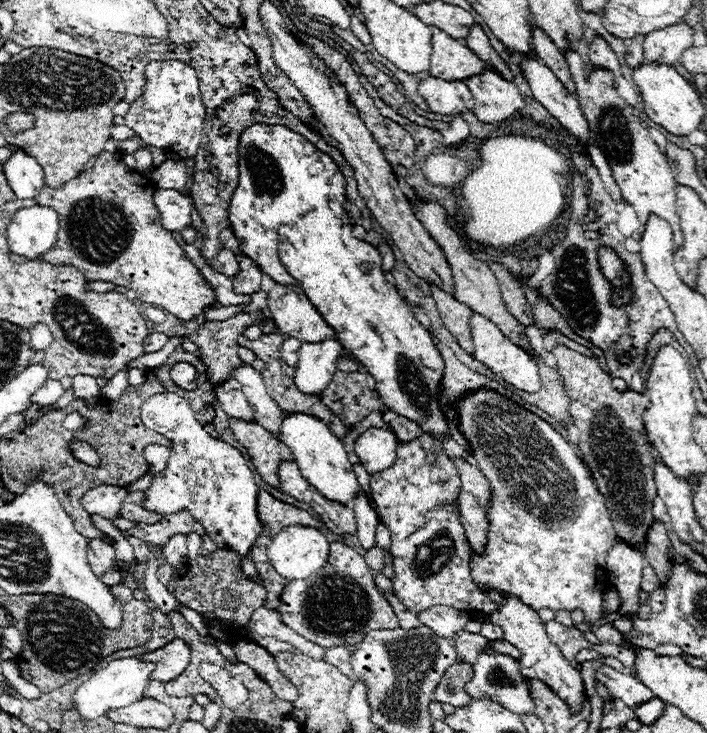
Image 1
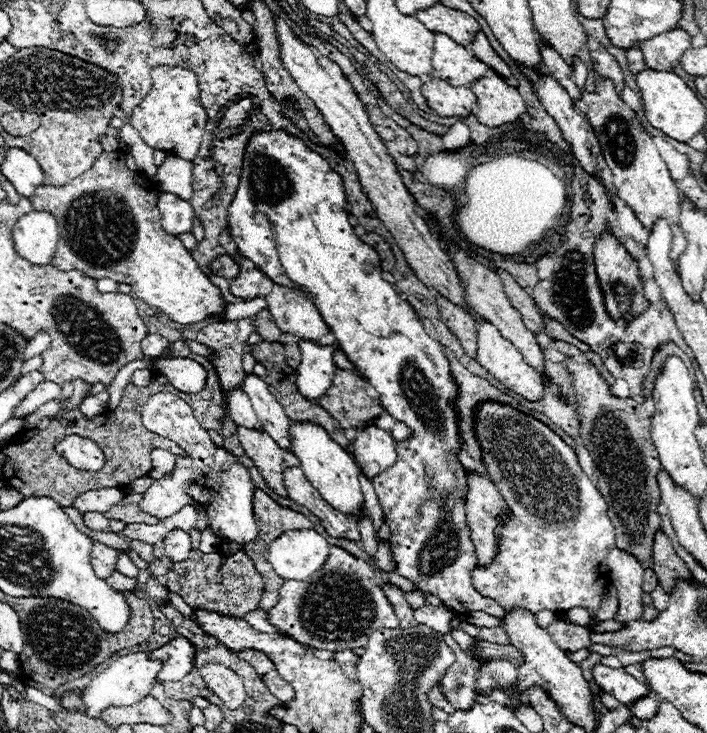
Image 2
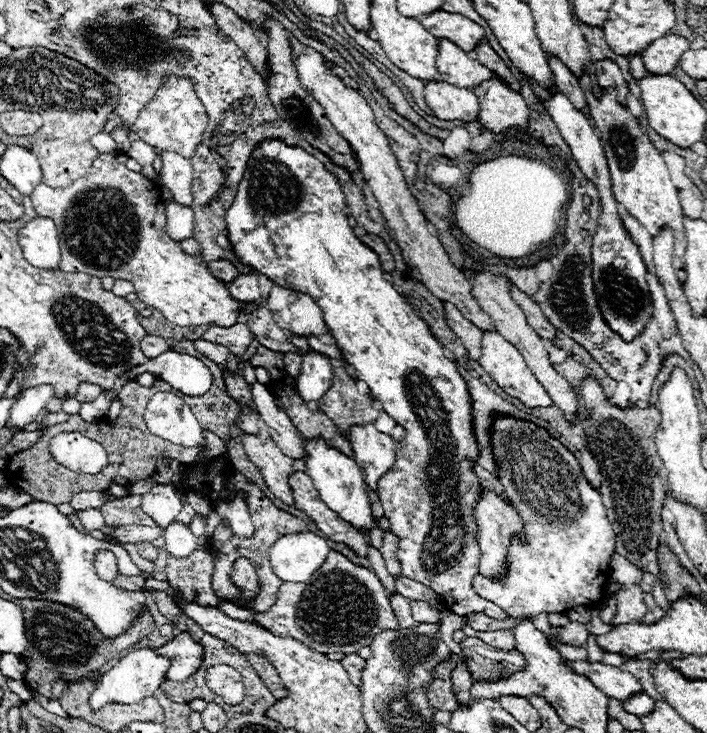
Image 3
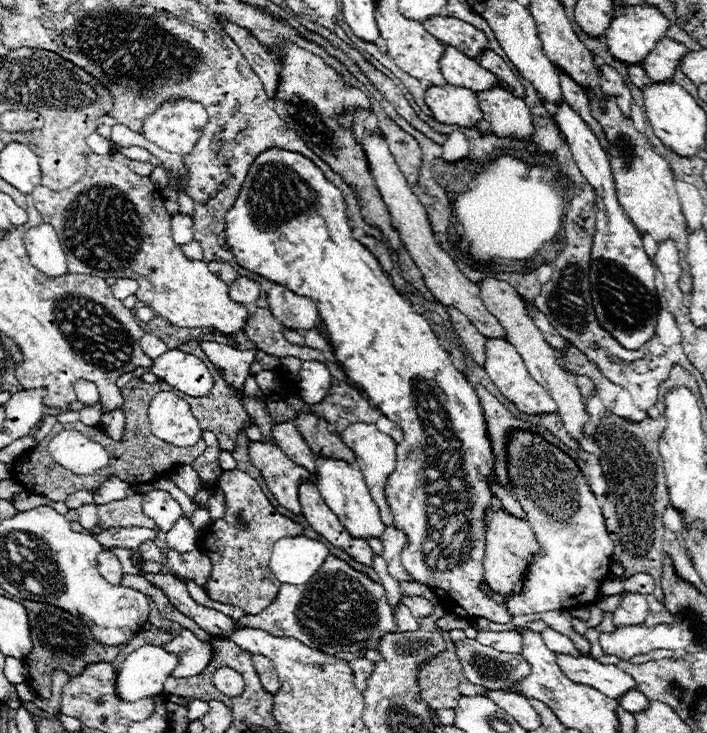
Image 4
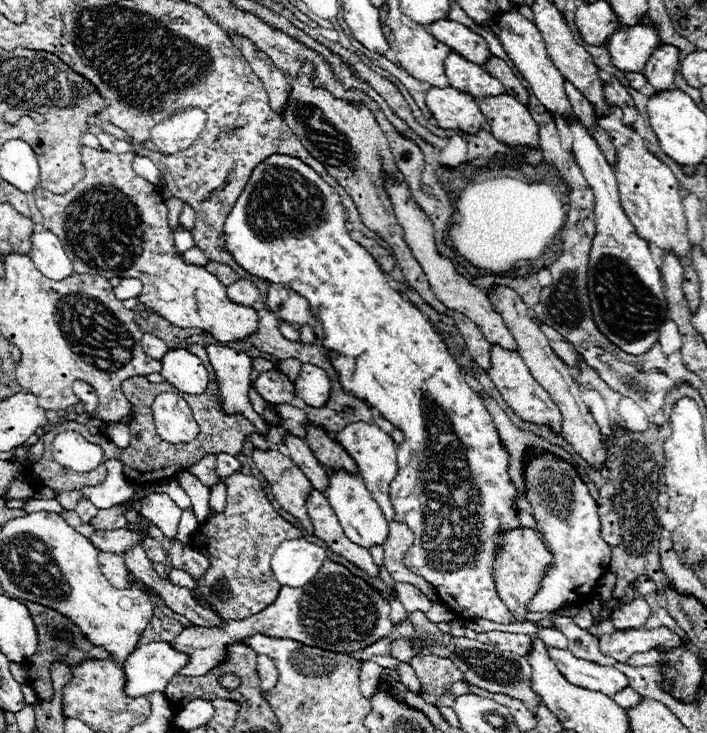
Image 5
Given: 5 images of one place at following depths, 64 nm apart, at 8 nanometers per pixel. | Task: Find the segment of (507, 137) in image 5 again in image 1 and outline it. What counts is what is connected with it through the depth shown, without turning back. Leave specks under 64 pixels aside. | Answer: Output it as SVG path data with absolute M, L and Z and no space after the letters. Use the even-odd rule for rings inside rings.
M490 68L476 76L470 76L466 80L466 86L474 96L472 112L486 124L506 120L524 108L524 98L518 88Z

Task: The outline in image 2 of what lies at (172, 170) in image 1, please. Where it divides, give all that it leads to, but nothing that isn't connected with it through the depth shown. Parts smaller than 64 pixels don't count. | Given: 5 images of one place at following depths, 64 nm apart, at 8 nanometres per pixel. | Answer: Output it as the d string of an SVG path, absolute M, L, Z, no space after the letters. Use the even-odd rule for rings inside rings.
M170 154L164 160L164 164L158 166L158 172L150 178L150 182L162 192L172 192L182 200L190 200L190 196L192 196L192 162Z

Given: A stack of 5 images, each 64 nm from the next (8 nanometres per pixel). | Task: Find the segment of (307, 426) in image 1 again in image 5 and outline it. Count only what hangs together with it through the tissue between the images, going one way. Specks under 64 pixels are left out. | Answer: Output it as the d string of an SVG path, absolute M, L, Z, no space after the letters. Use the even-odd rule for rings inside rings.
M324 468L324 470L330 480L324 496L326 496L328 504L334 508L346 536L350 540L354 540L356 544L362 544L364 548L370 548L374 544L384 544L386 536L388 536L388 522L384 520L384 514L378 508L378 504L374 502L374 498L370 496L370 492L366 490L366 484L364 484L360 472L348 474L346 470L334 470L334 468Z

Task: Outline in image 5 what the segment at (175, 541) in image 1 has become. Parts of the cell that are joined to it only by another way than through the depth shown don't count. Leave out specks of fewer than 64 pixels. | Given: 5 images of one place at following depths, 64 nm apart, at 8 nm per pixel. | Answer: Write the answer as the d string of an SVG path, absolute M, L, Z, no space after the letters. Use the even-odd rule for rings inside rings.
M184 510L182 512L182 518L178 522L178 530L176 530L176 536L172 540L178 540L182 544L190 544L190 536L196 532L198 528L198 520L194 518L194 512L192 510Z

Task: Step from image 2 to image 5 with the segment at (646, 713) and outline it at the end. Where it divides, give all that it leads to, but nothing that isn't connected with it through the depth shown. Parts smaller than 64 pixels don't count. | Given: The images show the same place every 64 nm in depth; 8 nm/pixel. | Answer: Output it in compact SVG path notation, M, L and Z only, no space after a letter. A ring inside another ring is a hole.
M624 688L622 692L618 692L618 694L614 696L614 700L618 702L618 706L622 706L624 710L628 710L628 708L638 706L638 704L642 702L642 696L640 696L638 692L634 692L632 688Z

